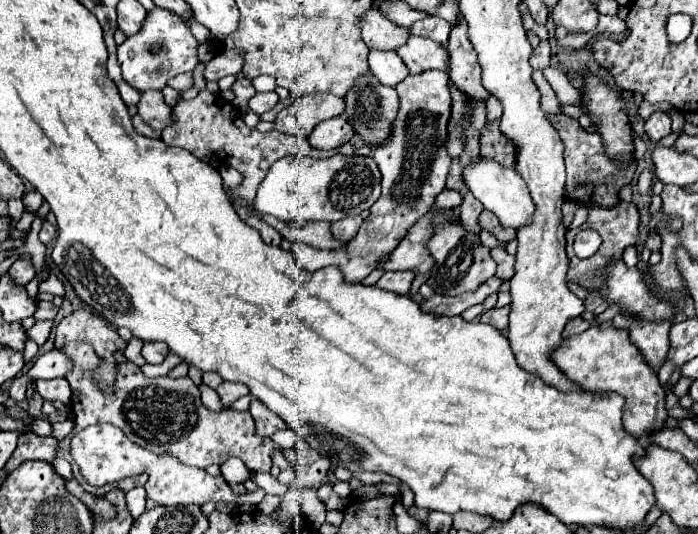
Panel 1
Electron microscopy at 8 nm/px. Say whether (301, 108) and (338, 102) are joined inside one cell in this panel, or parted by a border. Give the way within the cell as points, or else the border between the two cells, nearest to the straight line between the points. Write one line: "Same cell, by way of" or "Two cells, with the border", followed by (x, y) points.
Same cell, by way of (319, 112)

